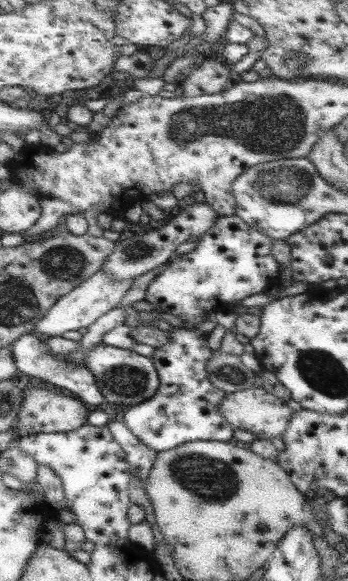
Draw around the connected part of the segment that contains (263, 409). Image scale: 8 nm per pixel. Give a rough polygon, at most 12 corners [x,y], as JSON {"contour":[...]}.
{"contour":[[261,387],[225,393],[217,411],[255,439],[280,437],[293,417]]}

